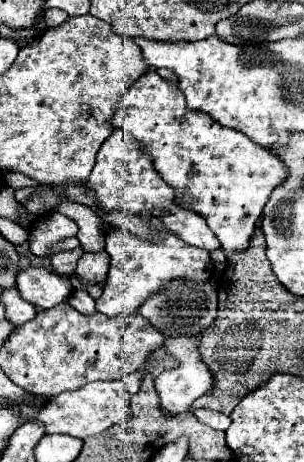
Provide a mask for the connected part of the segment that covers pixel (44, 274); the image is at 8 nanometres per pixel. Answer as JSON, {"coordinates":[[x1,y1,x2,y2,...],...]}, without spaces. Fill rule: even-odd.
{"coordinates":[[29,267,17,276,17,289,21,297,39,307,55,307,71,293,67,277,47,269]]}

